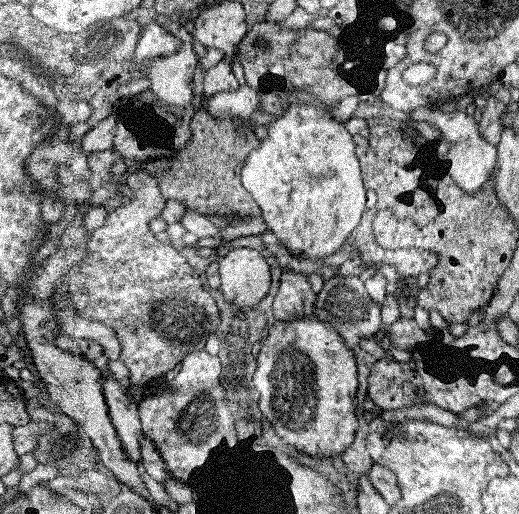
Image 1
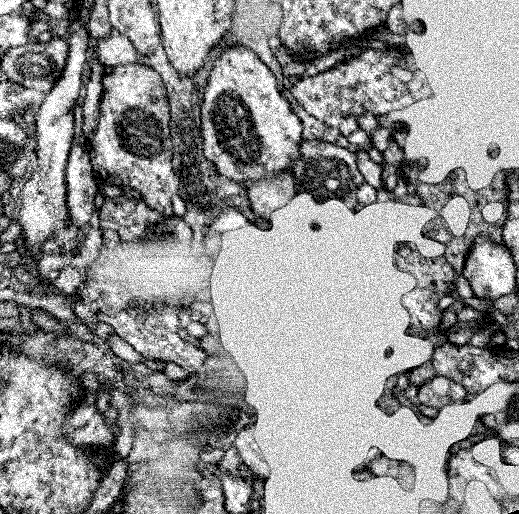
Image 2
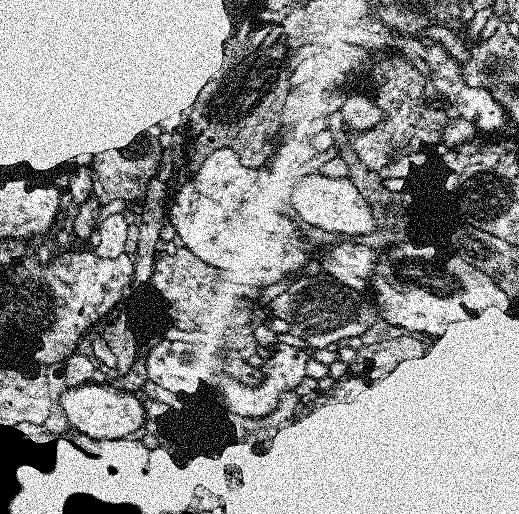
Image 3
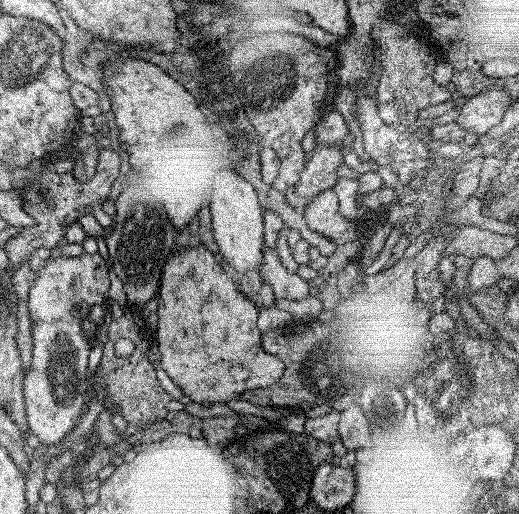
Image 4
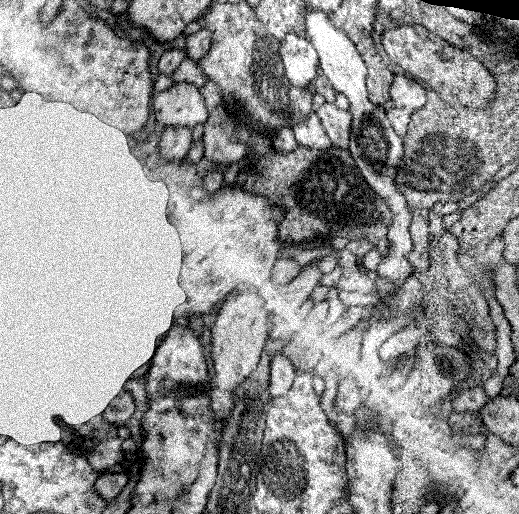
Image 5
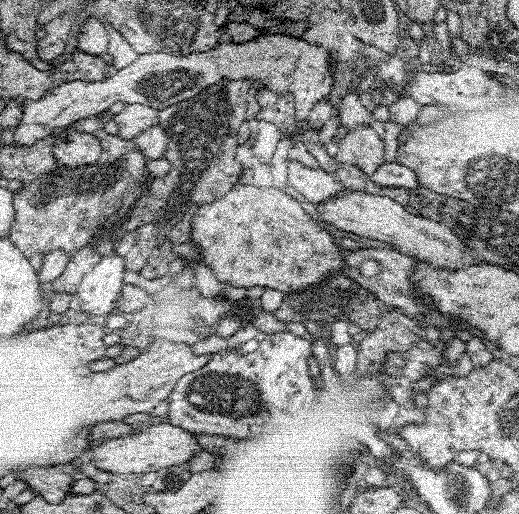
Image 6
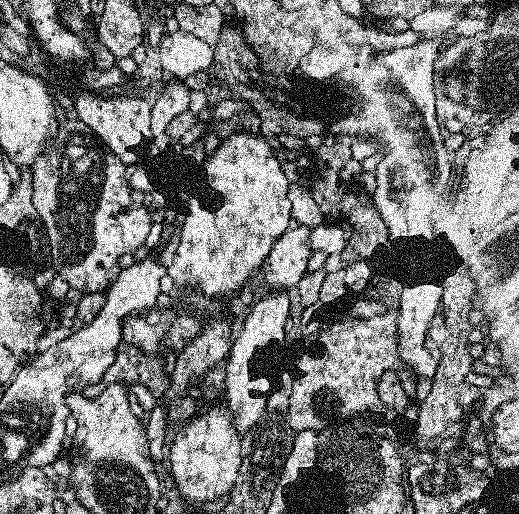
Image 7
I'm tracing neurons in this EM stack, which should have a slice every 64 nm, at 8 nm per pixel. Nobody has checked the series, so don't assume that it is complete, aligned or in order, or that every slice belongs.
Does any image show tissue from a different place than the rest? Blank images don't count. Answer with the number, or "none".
none

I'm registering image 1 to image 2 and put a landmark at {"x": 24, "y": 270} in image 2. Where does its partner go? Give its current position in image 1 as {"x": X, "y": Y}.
{"x": 24, "y": 338}

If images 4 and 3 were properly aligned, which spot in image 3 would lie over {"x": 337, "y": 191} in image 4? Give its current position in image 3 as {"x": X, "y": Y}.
{"x": 396, "y": 111}

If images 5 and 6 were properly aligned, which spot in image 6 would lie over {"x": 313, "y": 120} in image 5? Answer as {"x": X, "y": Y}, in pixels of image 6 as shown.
{"x": 136, "y": 137}

